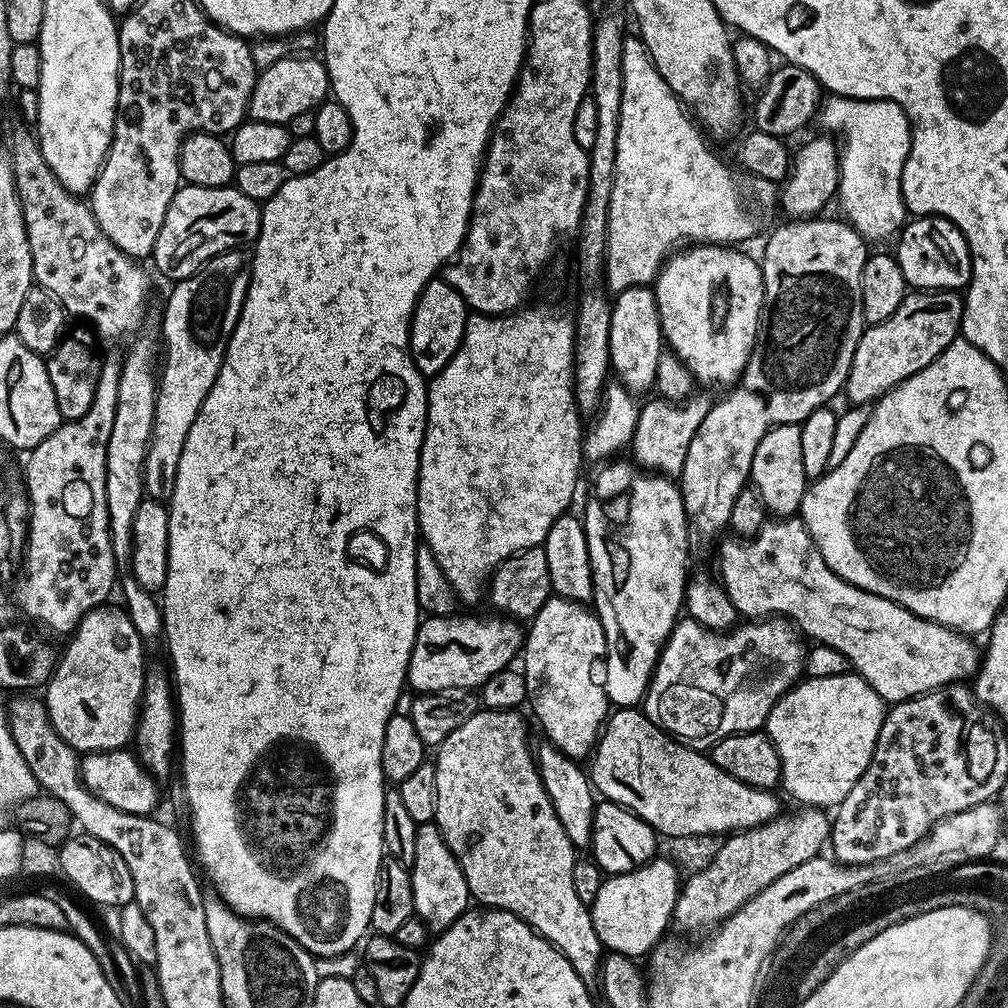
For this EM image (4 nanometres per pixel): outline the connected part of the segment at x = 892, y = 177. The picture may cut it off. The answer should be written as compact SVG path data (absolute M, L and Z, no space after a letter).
M832 96L823 101L818 120L829 128L825 128L829 133L844 135L838 189L843 219L865 241L895 237L906 223L902 170L912 145L908 115L892 100L849 100L847 96Z

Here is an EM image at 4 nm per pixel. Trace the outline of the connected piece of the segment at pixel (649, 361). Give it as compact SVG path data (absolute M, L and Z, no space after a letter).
M634 286L616 292L612 300L610 314L610 358L611 371L615 379L623 384L629 392L641 394L655 385L655 370L658 369L658 358L665 351L666 341L660 325L658 302L655 291L648 286Z

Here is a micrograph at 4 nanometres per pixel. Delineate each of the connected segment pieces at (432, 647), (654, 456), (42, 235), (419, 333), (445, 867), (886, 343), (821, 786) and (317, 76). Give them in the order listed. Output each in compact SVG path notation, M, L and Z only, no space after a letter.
M449 614L446 616L429 615L427 618L421 619L420 627L416 629L416 637L414 638L414 650L410 654L410 662L408 663L408 678L406 681L409 689L413 688L413 693L423 694L425 692L445 692L447 688L463 688L465 690L479 690L486 682L486 678L490 678L494 674L498 674L498 670L509 667L513 663L512 659L517 659L518 653L521 651L525 629L521 627L515 619L505 618L500 614L492 614L496 616L460 616L461 614Z
M698 394L688 396L681 403L661 398L653 399L640 404L640 413L632 435L630 452L633 452L631 455L641 469L653 474L676 478L684 468L686 450L690 450L690 442L698 426L702 426L702 418L706 418L706 414L712 409L713 401Z
M15 114L11 122L14 131L9 146L13 152L14 183L25 218L35 283L45 288L64 307L69 317L81 316L82 319L89 320L84 322L91 325L97 337L105 336L108 340L120 340L123 336L135 337L143 329L140 327L143 326L144 315L148 312L148 276L144 273L145 265L118 250L118 246L114 246L114 242L106 238L102 226L98 226L91 207L85 201L83 204L80 201L83 199L77 193L66 190L66 186L58 182L58 174L54 174L46 158L42 158L40 141L33 129L24 128L22 116Z
M443 278L432 279L421 290L408 329L408 346L421 376L425 378L437 376L446 366L446 362L454 358L464 337L464 327L469 315L470 309L458 294L458 290L451 288Z
M435 823L421 824L416 829L418 839L414 842L414 862L410 866L412 889L414 890L415 915L424 921L424 925L433 933L439 934L469 911L470 893L468 883L462 874L462 866L454 858L450 846L436 829Z
M909 291L902 306L898 306L898 310L894 310L894 314L890 314L890 318L886 318L886 322L865 327L862 338L858 342L858 350L854 350L854 358L848 371L846 393L848 392L849 398L856 404L869 403L868 405L871 405L886 395L891 388L898 387L906 378L918 374L918 370L930 366L930 362L934 362L934 358L938 358L938 354L942 354L942 350L946 350L946 346L950 346L950 342L957 339L963 319L964 301L959 291Z
M855 672L799 681L776 701L764 727L778 750L783 788L804 806L840 805L873 757L885 711L885 701Z
M286 54L273 64L261 67L256 77L256 85L250 94L248 116L258 122L274 122L287 126L290 118L306 114L320 107L330 96L330 81L323 59L316 60L312 54L292 56Z

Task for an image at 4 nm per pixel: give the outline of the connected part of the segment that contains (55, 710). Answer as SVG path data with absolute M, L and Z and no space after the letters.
M101 606L91 608L80 619L71 633L72 641L65 646L59 657L52 678L46 685L46 703L50 722L54 730L78 754L90 752L115 752L123 749L124 744L136 735L136 718L140 715L140 699L144 693L144 648L145 641L140 639L134 622L130 622L123 607L108 608Z

